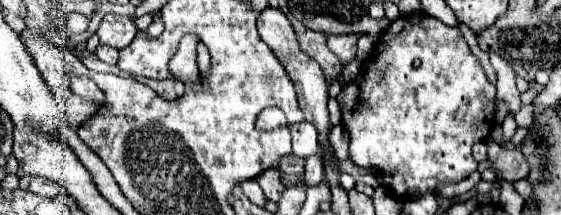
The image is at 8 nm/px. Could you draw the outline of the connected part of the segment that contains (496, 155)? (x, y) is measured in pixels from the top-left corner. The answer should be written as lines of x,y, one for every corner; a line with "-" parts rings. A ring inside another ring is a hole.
492,138
486,140
488,158
494,162
496,174
506,182
516,182
528,176
528,162
519,149
506,150
500,148

